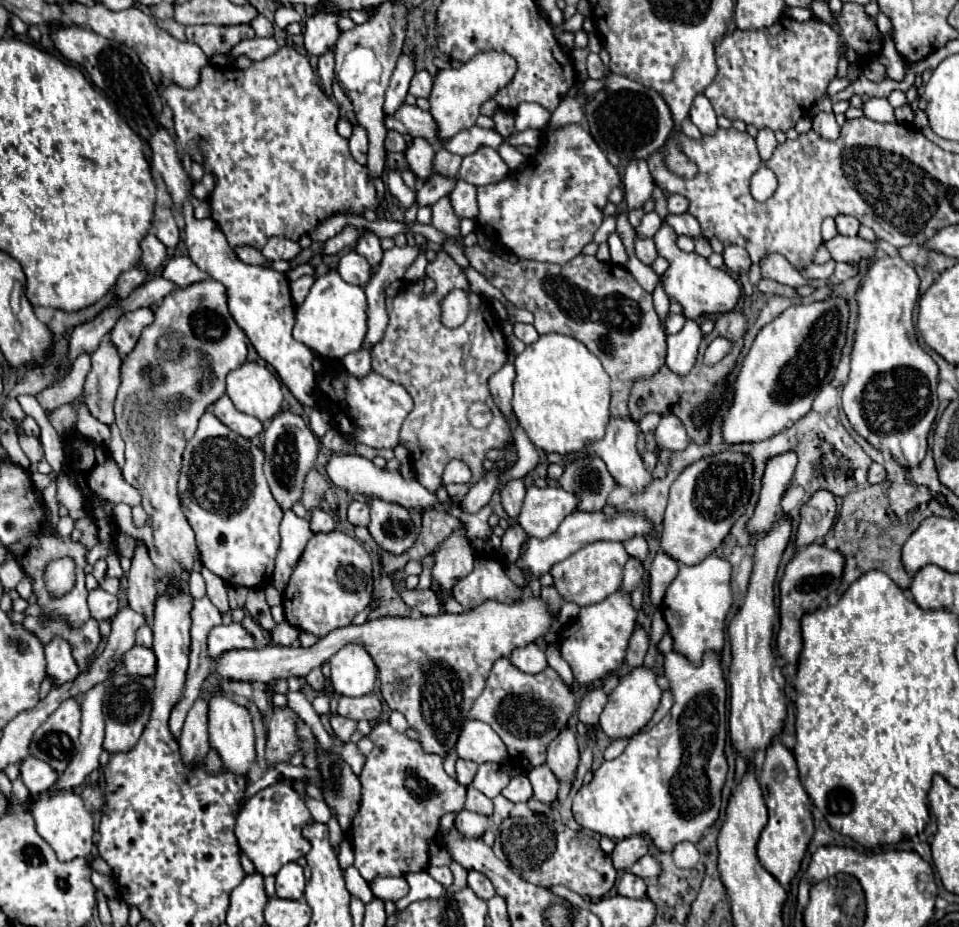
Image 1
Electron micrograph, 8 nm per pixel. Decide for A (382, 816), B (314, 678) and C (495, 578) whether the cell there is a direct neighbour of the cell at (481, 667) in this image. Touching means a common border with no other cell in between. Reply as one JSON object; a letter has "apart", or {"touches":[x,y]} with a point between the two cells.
{"A":{"touches":[427,751]},"B":{"touches":[310,670]},"C":{"touches":[495,599]}}

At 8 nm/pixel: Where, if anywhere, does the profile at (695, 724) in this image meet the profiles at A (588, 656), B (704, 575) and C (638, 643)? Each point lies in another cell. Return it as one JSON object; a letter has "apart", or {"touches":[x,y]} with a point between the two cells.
{"A":"apart","B":{"touches":[701,657]},"C":"apart"}

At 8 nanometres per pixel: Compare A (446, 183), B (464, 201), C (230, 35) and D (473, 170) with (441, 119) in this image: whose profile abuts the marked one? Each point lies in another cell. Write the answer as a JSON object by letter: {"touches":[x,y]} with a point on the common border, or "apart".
{"A":"apart","B":"apart","C":"apart","D":"apart"}

